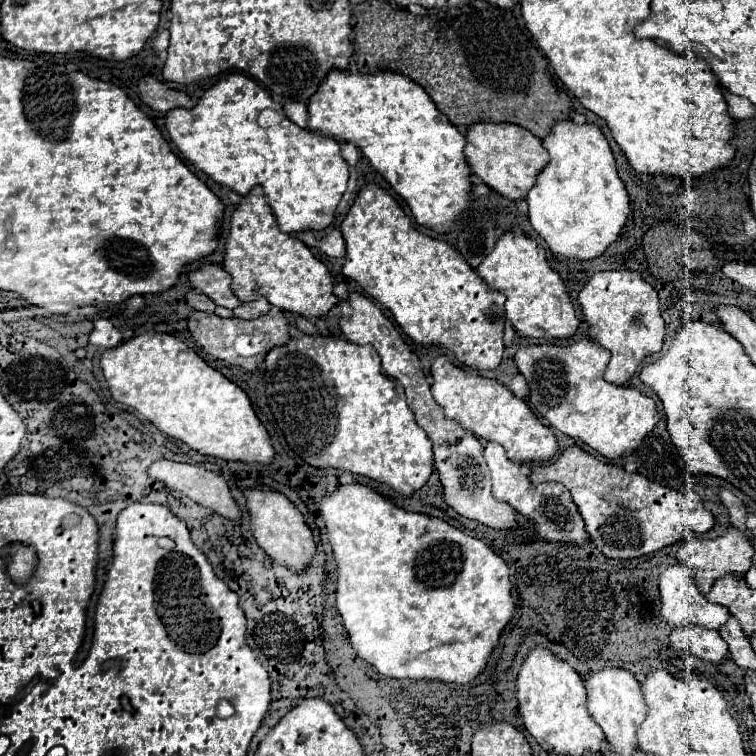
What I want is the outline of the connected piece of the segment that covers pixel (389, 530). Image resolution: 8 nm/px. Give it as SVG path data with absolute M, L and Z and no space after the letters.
M349 483L349 485L339 485L333 493L327 493L321 503L319 503L319 513L325 521L327 537L333 549L333 559L337 565L337 591L335 591L335 603L337 611L343 617L343 625L349 633L351 647L355 653L365 659L367 663L375 665L377 671L385 677L397 677L397 679L437 679L445 683L469 683L477 673L483 671L493 647L497 645L501 629L507 625L507 621L513 615L513 599L511 599L511 581L509 581L509 567L507 563L497 557L483 541L465 535L463 531L451 527L443 519L431 517L427 513L415 513L415 511L405 511L391 501L383 499L377 491L373 491L367 485L361 483Z

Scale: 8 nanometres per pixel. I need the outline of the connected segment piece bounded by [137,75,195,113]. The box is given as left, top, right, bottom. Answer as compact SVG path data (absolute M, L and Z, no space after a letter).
M153 75L141 77L137 87L139 87L141 101L159 113L167 113L173 107L193 107L195 105L195 101L187 93L177 91L177 89L167 89Z

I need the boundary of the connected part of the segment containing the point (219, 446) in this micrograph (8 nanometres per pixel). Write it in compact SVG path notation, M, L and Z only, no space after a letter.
M145 331L103 351L101 369L111 397L145 415L163 433L181 439L191 449L227 461L269 463L273 447L255 417L247 393L223 377L169 333Z

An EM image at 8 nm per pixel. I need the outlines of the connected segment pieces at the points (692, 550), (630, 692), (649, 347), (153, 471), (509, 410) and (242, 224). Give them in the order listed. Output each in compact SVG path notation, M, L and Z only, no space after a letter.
M727 527L717 539L691 539L677 553L677 559L683 565L691 567L691 571L695 575L695 581L697 581L697 585L703 593L707 593L711 589L715 579L719 579L727 573L745 575L745 571L749 569L749 559L751 557L753 557L753 545L737 527Z
M605 667L601 671L595 671L591 675L585 675L585 687L587 687L587 709L593 715L593 719L601 725L607 741L611 747L621 755L631 755L637 749L637 729L645 721L645 701L639 689L639 681L635 675L621 667Z
M599 271L581 289L577 301L589 323L591 337L611 353L611 361L605 369L609 383L627 383L641 359L661 349L665 323L659 309L659 295L637 271Z
M159 459L155 463L149 465L147 469L149 477L157 479L157 481L163 481L169 489L175 489L183 495L187 495L189 499L193 499L195 503L203 505L203 507L209 507L213 509L215 513L227 517L227 519L239 519L241 517L241 511L239 507L235 505L231 493L229 493L229 487L227 487L227 481L221 473L215 473L215 471L207 471L205 467L201 465L191 465L191 463L177 463L177 461L169 461L169 459Z
M447 355L435 357L431 367L431 377L433 377L433 385L431 385L433 397L445 409L445 415L449 419L457 419L461 427L469 429L475 437L497 441L507 451L507 457L511 461L541 463L557 453L557 439L553 431L535 417L535 413L529 409L529 405L523 399L515 397L499 381L469 373L463 367L455 365Z
M261 185L253 187L231 215L223 267L233 277L231 289L241 301L263 295L273 307L307 319L325 315L337 303L337 297L333 295L333 279L327 267L311 255L303 241L295 235L279 231L277 219L265 201Z

